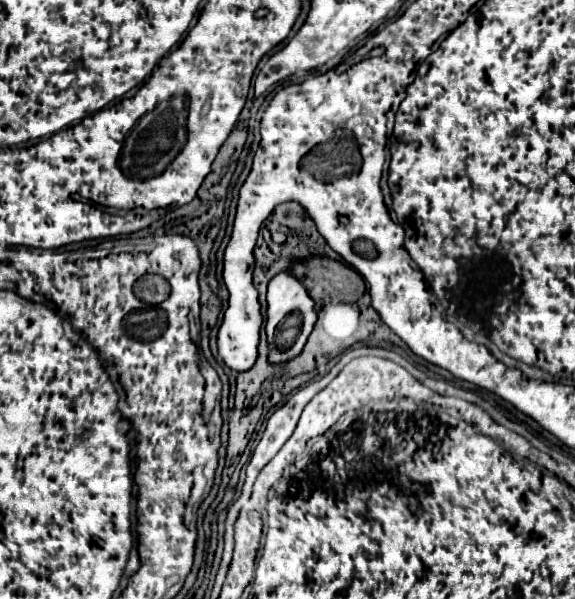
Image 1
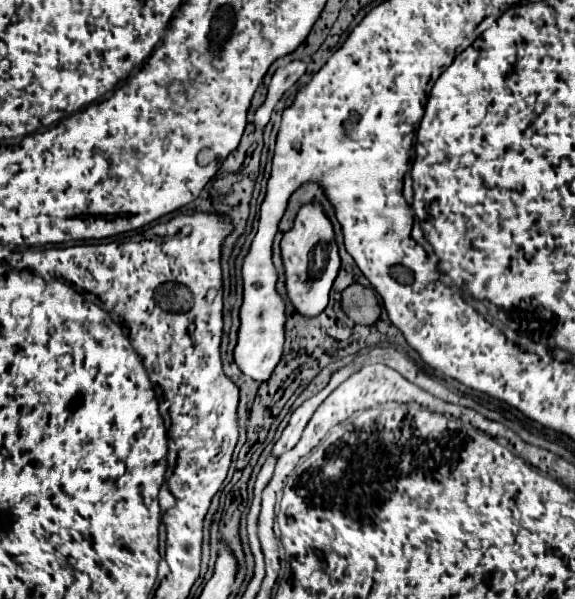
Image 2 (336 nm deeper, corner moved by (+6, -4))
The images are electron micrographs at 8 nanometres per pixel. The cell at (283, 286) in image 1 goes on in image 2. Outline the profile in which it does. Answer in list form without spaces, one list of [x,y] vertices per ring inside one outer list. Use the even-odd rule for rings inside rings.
[[[308,204],[300,208],[294,226],[284,234],[280,242],[280,254],[286,276],[286,292],[294,310],[304,318],[318,316],[328,304],[328,294],[340,268],[334,230],[320,206]]]

